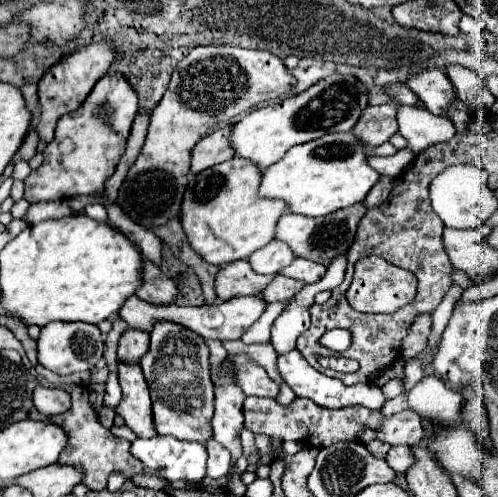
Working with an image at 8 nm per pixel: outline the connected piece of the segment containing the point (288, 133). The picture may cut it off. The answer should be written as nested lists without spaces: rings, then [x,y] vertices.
[[[334,73],[314,83],[304,93],[282,99],[278,105],[254,109],[252,113],[244,115],[230,131],[230,147],[238,157],[252,161],[258,169],[266,169],[270,167],[270,163],[282,159],[282,155],[298,143],[318,139],[326,135],[326,131],[328,133],[352,131],[354,123],[360,119],[366,107],[368,107],[366,87],[352,75]]]

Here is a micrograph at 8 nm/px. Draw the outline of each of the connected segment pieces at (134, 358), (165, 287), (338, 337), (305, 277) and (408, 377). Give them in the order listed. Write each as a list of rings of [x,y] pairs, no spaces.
[[[128,327],[118,341],[118,359],[126,363],[138,363],[140,357],[146,353],[148,345],[150,345],[148,331]]]
[[[144,259],[142,285],[136,289],[136,293],[148,303],[170,303],[174,301],[174,295],[178,295],[178,289],[174,287],[172,279],[168,279],[156,265]]]
[[[334,329],[334,331],[328,331],[324,337],[322,337],[322,345],[324,347],[330,347],[330,349],[336,349],[336,351],[344,351],[344,347],[350,347],[350,333],[346,329]]]
[[[294,259],[280,273],[286,275],[286,277],[290,277],[290,279],[302,281],[304,285],[310,285],[310,283],[316,283],[316,281],[320,281],[324,277],[326,267],[322,267],[320,263],[314,263],[310,259]]]
[[[416,357],[416,359],[410,359],[408,361],[408,365],[404,367],[404,383],[402,383],[402,387],[404,387],[404,393],[408,393],[420,379],[422,379],[422,365],[420,365],[420,359]]]

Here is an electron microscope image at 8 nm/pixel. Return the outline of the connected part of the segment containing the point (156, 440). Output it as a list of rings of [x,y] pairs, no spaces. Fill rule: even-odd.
[[[156,435],[152,439],[136,439],[130,451],[150,471],[168,481],[200,481],[206,475],[208,453],[206,447],[196,441]]]

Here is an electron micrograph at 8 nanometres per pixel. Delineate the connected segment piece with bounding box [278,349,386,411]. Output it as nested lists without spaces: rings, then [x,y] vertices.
[[[294,349],[286,355],[278,357],[278,371],[284,377],[284,381],[292,387],[292,391],[296,393],[296,397],[308,397],[312,401],[316,401],[318,405],[364,405],[366,409],[380,409],[384,405],[384,395],[380,391],[380,387],[372,385],[372,383],[364,383],[364,385],[352,385],[346,387],[342,381],[326,377],[324,373],[316,371],[314,367],[310,367],[310,363]]]

